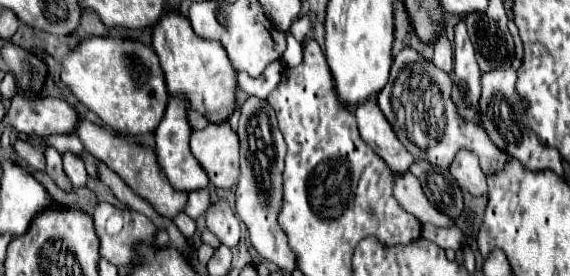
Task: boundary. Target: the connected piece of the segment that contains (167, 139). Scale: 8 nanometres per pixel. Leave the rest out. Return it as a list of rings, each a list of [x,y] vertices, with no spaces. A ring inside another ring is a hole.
[[[172,97],[168,101],[166,113],[162,123],[158,125],[158,129],[154,131],[156,135],[156,153],[158,153],[158,163],[162,167],[162,171],[166,173],[166,177],[170,179],[172,187],[178,191],[198,191],[198,189],[206,189],[208,187],[208,175],[206,171],[200,167],[200,163],[194,159],[190,147],[188,147],[188,137],[190,137],[190,125],[186,121],[186,103],[182,103],[180,97]]]

